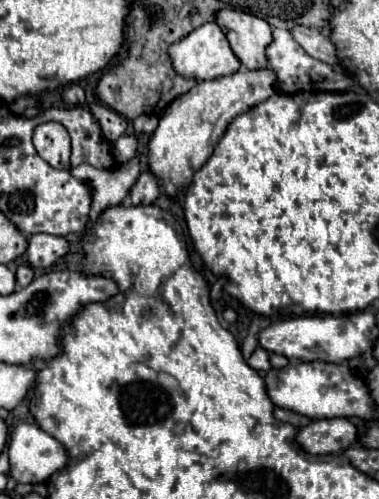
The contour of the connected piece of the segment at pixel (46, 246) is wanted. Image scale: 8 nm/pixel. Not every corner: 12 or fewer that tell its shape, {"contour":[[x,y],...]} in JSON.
{"contour":[[50,234],[28,236],[26,260],[50,268],[68,242]]}

